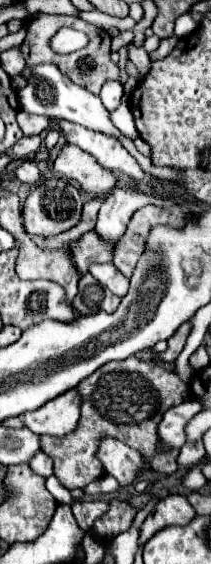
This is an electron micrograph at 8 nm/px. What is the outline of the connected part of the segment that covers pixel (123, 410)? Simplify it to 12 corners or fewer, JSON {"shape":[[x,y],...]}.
{"shape":[[135,356],[81,382],[81,420],[41,436],[69,488],[101,478],[101,436],[115,436],[171,474],[179,450],[157,422],[187,384]]}

